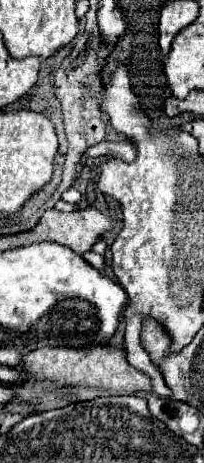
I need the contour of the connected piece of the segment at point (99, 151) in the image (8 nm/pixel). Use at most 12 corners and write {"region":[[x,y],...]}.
{"region":[[129,139],[105,141],[91,147],[83,157],[113,155],[131,163],[137,147]]}

